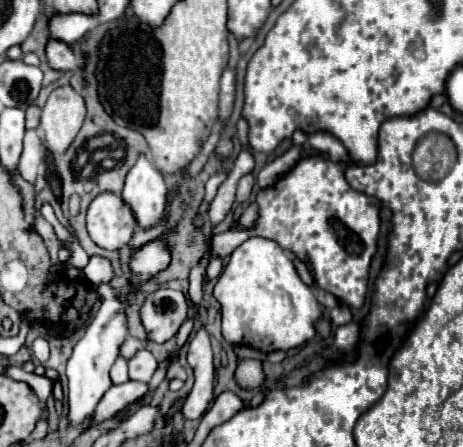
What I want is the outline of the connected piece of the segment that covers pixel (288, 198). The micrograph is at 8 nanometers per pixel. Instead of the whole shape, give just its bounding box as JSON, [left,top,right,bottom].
[210,155,380,307]

